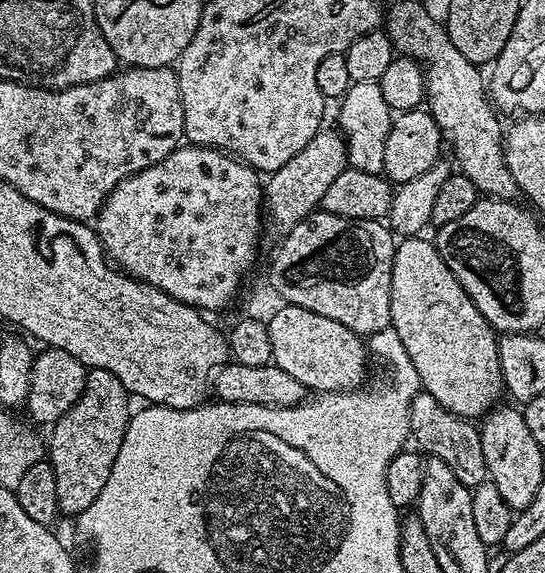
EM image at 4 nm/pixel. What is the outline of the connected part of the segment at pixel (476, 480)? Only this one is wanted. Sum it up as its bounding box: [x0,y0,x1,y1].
[409,390,487,488]

